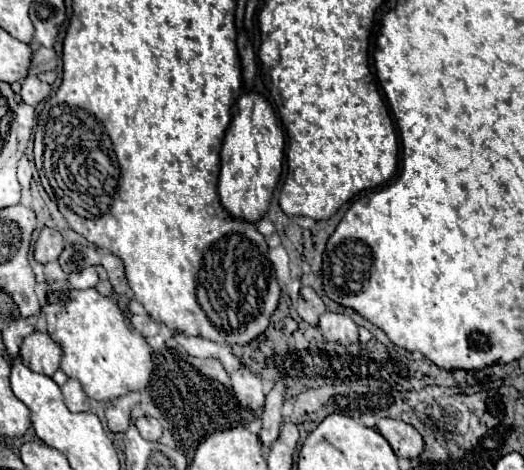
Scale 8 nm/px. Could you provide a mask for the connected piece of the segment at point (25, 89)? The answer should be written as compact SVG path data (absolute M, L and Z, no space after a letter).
M31 75L23 81L23 87L21 87L21 97L25 103L29 105L37 105L39 101L47 99L51 95L51 85L49 83L43 83L39 77Z

